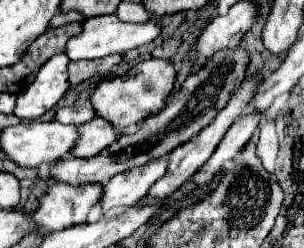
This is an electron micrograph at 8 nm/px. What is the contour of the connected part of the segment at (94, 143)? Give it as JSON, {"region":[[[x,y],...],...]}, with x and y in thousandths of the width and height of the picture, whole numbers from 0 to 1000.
{"region":[[[309,476],[303,492],[257,508],[257,524],[263,565],[230,613],[230,629],[243,637],[303,637],[309,621],[322,621],[322,605],[342,605],[349,589],[362,589],[362,573],[382,573],[388,548],[401,548],[401,532],[362,508],[362,492],[349,492],[342,476]]]}

